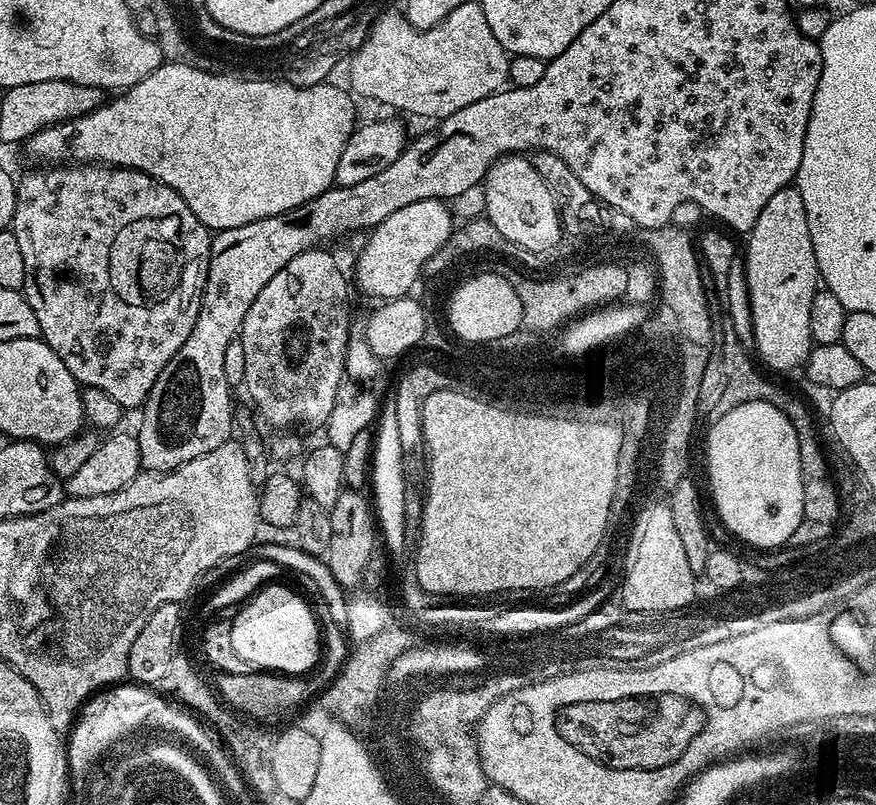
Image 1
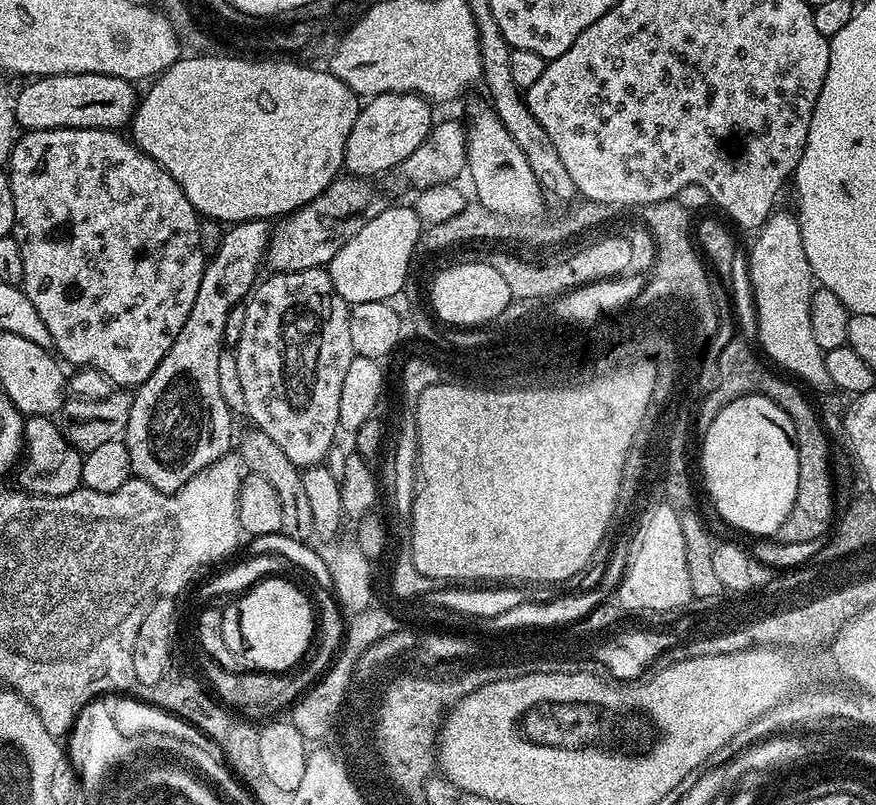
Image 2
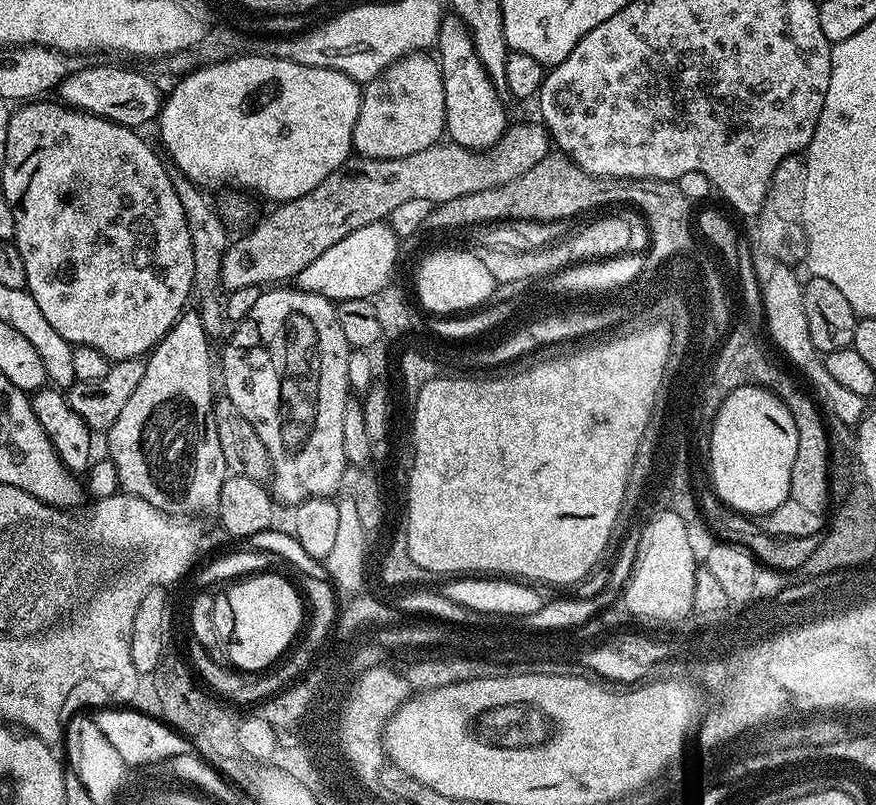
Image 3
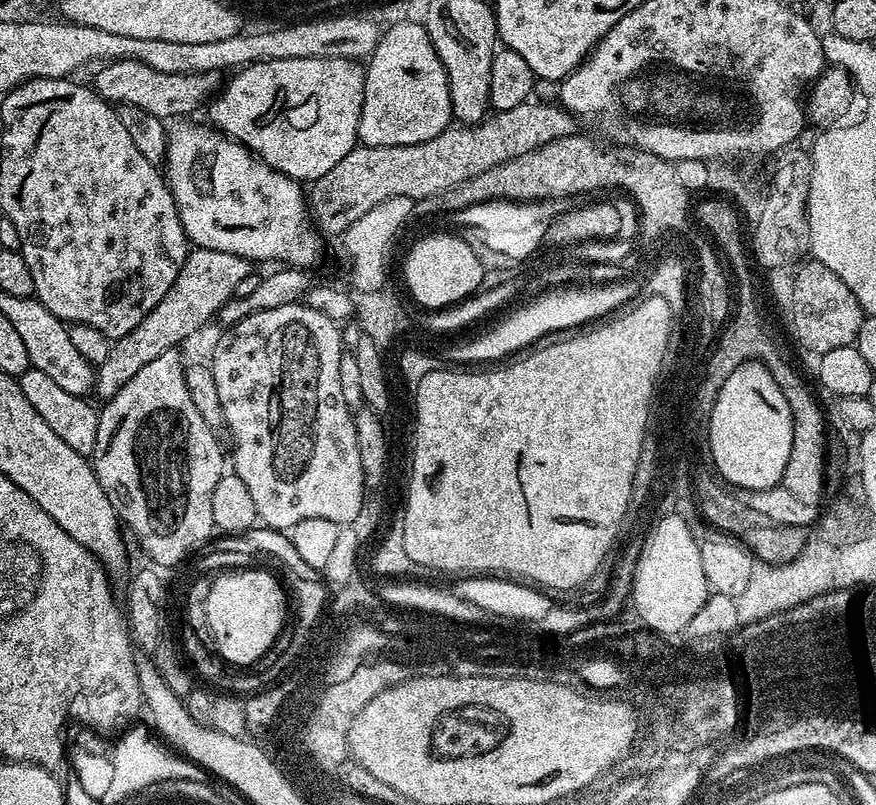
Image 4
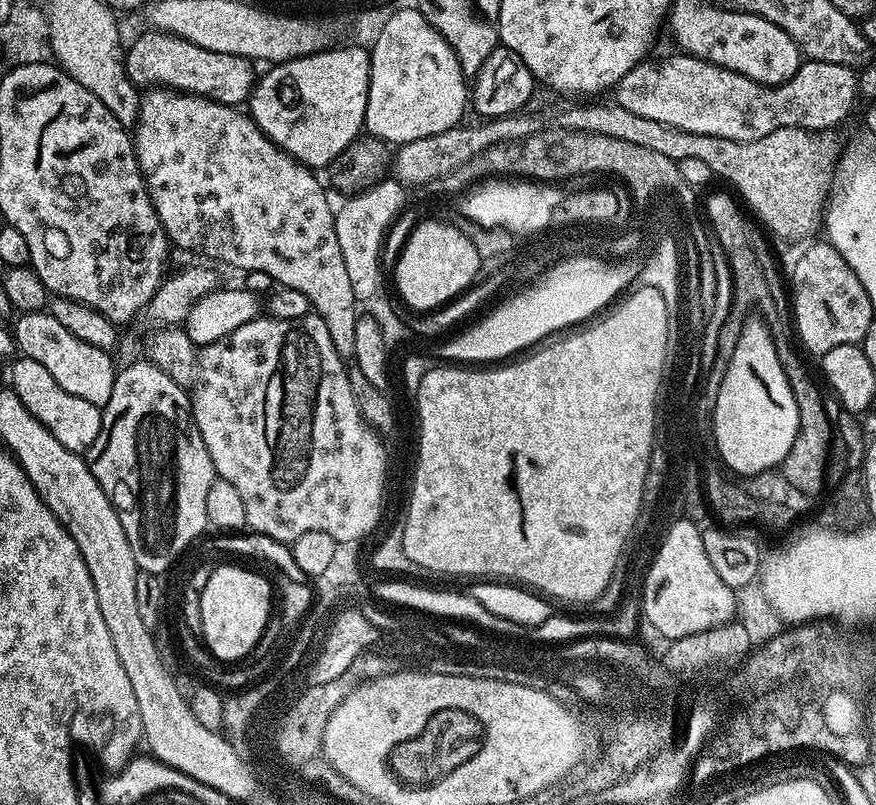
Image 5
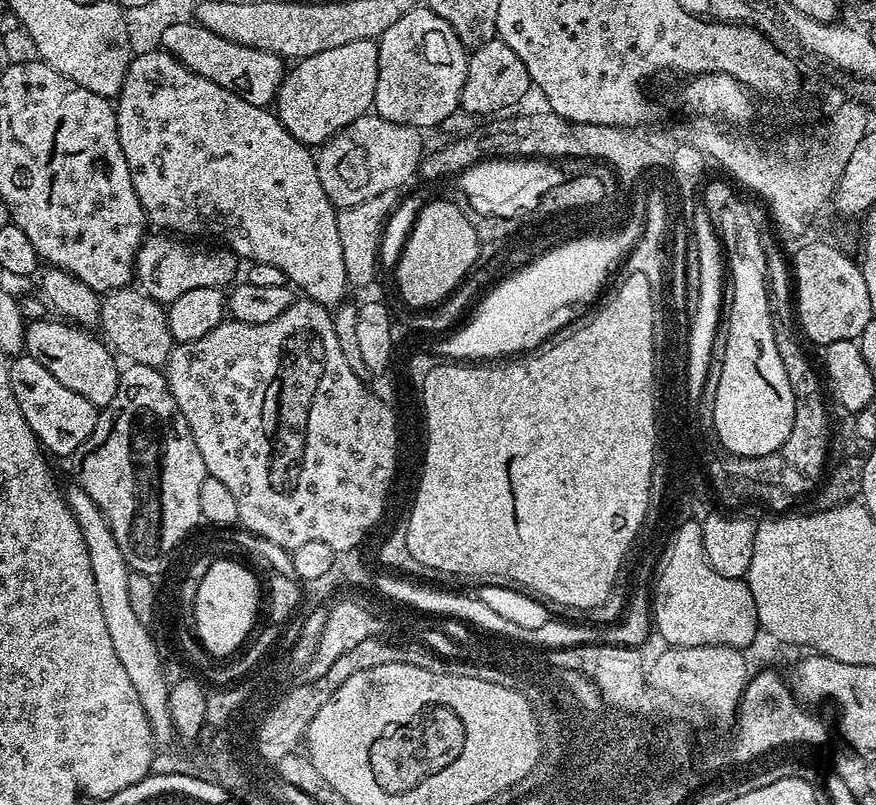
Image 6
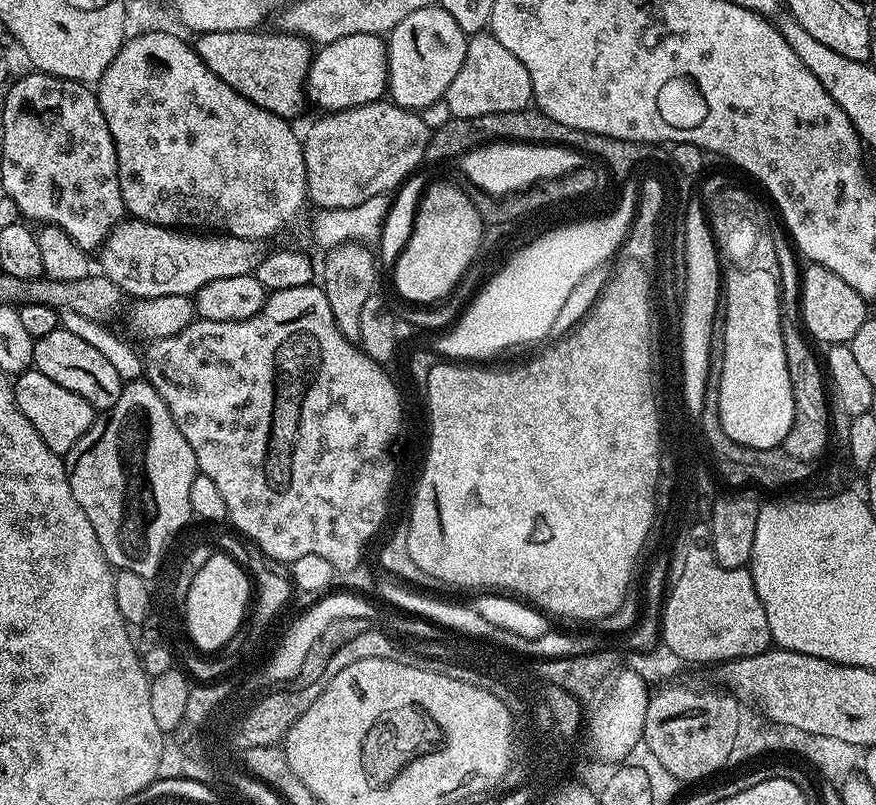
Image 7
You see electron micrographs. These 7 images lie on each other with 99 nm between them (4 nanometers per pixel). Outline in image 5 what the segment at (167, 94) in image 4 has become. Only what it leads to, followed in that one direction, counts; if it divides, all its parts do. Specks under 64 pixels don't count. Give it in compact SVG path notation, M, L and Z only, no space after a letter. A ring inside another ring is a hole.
M147 30L132 45L127 45L124 54L128 79L137 86L163 86L168 90L204 96L219 104L240 106L251 96L254 87L253 61L238 54L218 54L218 50L206 50L172 36L168 32Z

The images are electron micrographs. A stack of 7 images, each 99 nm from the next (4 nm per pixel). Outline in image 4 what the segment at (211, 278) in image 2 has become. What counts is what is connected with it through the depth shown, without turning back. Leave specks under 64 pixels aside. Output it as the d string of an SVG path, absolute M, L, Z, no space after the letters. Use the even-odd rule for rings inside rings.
M179 351L166 352L147 363L103 406L105 408L99 409L98 442L94 442L90 457L92 468L116 515L127 527L128 524L132 527L133 534L140 539L141 550L153 560L149 561L161 569L168 568L187 552L202 549L214 536L210 501L218 478L226 472L225 449L224 452L220 449L217 433L206 424L202 414L198 414L190 398Z

